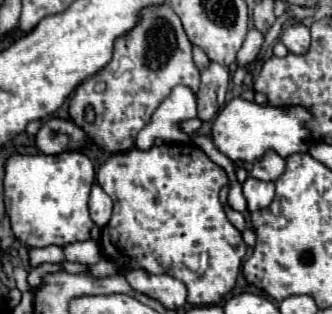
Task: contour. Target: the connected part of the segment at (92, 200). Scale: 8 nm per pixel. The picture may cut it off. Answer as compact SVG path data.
M95 183L91 189L91 197L89 197L89 213L91 219L95 221L95 225L105 227L111 219L111 211L113 211L113 201L111 197Z

